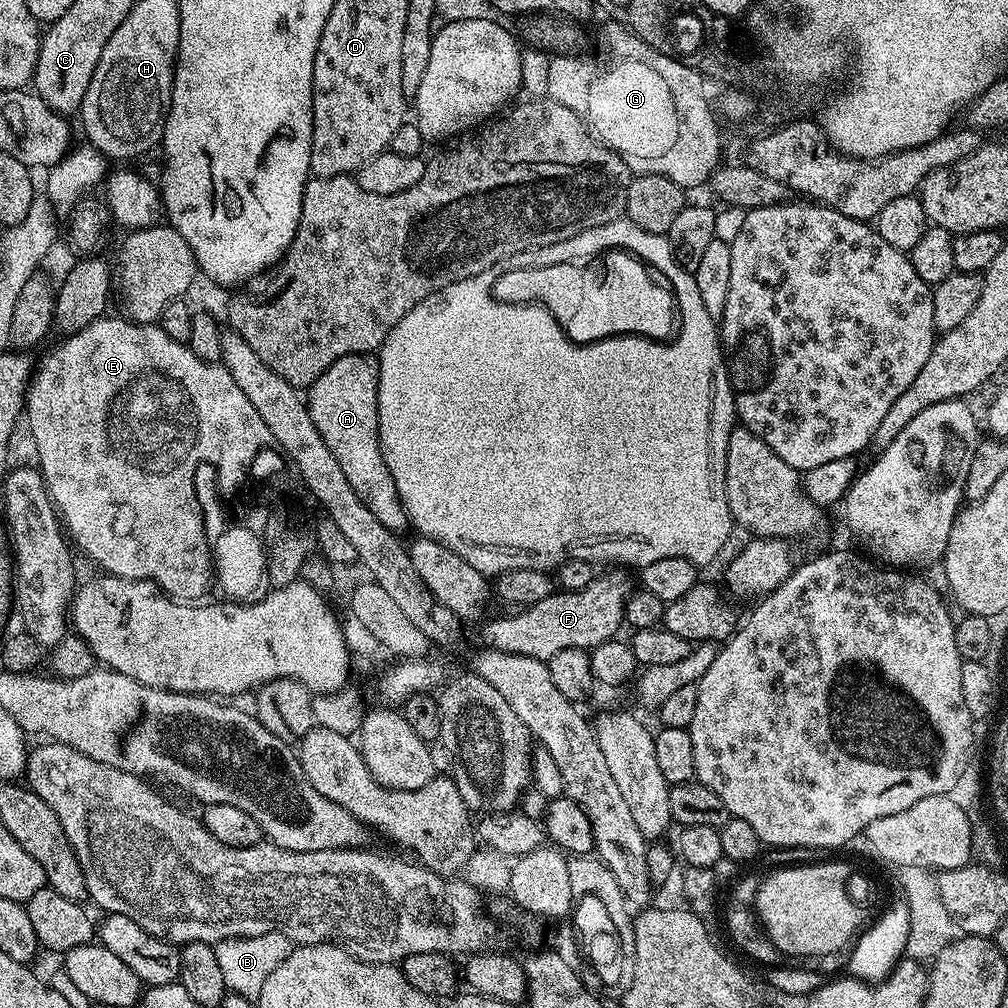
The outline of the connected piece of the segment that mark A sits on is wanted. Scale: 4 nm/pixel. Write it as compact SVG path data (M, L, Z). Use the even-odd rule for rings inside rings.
M350 352L347 356L335 360L317 380L312 383L312 387L307 389L306 403L310 410L310 418L314 418L314 426L318 426L318 434L322 434L322 442L326 442L326 446L330 446L330 454L334 454L334 458L338 458L338 466L342 466L342 474L346 474L346 479L350 481L350 486L354 486L354 494L358 494L358 498L362 498L362 502L370 510L370 514L374 514L374 518L378 518L378 522L382 522L382 526L386 526L392 532L397 534L403 533L403 528L409 527L408 515L400 501L398 494L398 486L394 486L394 478L390 478L390 466L386 466L386 462L382 458L382 450L380 448L380 435L378 434L378 374L380 366L377 357L372 354L363 352Z

